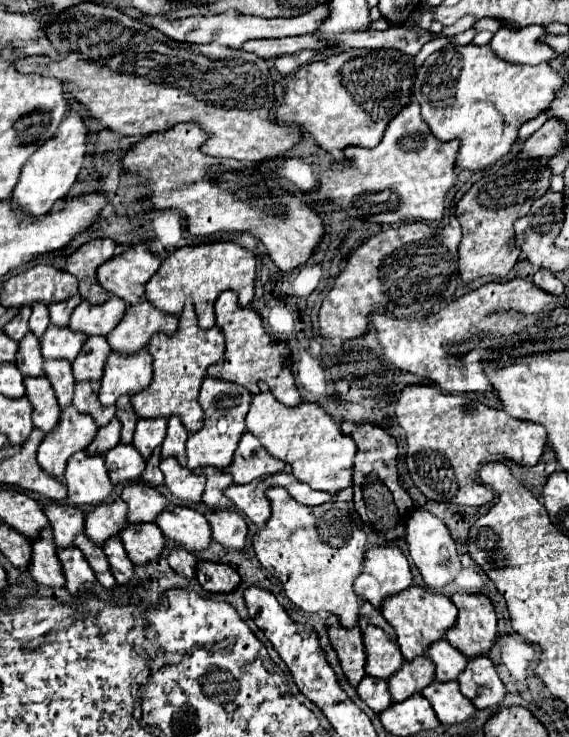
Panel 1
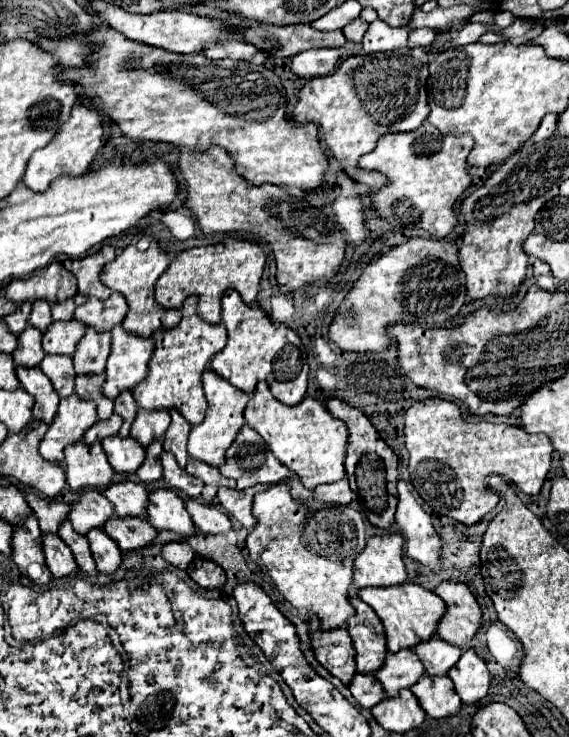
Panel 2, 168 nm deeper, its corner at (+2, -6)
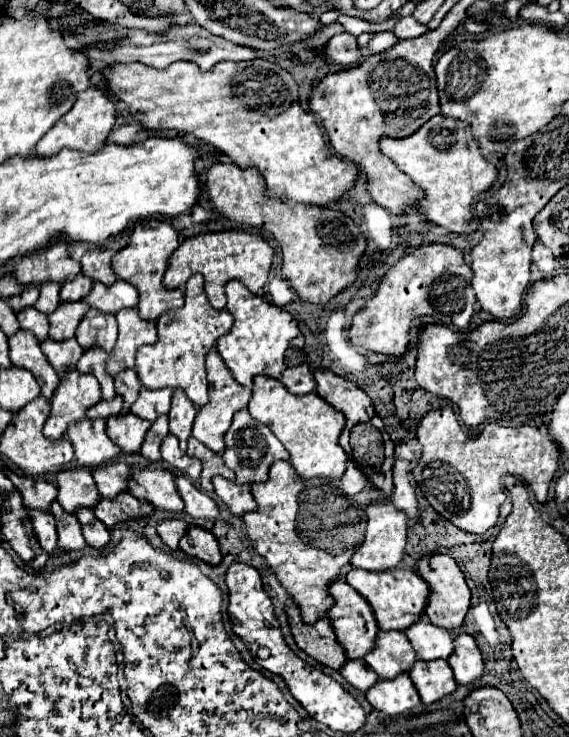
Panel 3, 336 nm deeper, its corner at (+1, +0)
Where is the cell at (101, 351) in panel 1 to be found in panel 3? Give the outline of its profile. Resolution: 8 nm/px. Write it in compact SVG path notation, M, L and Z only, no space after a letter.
M89 309L77 327L75 339L83 349L99 347L99 349L111 353L115 347L115 341L117 341L115 315Z

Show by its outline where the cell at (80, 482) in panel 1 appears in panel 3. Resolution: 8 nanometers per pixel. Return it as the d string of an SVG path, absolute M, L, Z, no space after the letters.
M101 417L85 419L81 421L81 425L73 425L73 429L69 429L67 433L67 439L73 443L79 467L103 467L121 453L121 449L117 449L117 445L109 441L105 433L105 419Z

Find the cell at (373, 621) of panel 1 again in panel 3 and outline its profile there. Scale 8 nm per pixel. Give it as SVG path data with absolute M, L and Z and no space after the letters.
M337 579L331 583L331 591L335 597L335 605L329 609L329 619L333 623L333 629L337 633L339 643L343 645L345 653L349 659L363 659L367 653L373 651L375 641L377 641L377 633L379 633L379 625L375 621L375 613L373 609L367 605L365 599L361 599L361 595L347 585L343 579Z

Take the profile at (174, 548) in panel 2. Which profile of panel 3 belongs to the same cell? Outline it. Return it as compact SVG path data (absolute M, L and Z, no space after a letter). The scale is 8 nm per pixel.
M167 519L167 521L163 521L163 523L157 527L157 531L159 531L161 541L163 541L169 549L177 551L177 549L179 549L179 539L187 533L187 523L181 521L181 519Z

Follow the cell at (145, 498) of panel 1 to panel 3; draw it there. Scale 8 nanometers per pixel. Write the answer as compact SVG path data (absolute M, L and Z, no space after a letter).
M111 463L105 469L95 469L93 477L97 481L97 489L105 499L117 499L121 493L127 491L131 467L125 463Z

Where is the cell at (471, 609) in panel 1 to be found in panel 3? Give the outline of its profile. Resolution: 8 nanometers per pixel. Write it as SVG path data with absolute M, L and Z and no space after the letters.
M431 555L429 559L421 559L417 563L417 573L427 581L427 585L431 587L431 597L429 597L429 605L425 609L425 615L429 617L429 621L437 627L443 627L447 631L459 629L465 621L465 615L469 611L471 605L471 591L465 583L465 575L459 569L459 565L449 557L449 555Z

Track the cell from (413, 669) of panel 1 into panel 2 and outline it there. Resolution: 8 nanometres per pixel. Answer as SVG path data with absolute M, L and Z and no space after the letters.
M398 651L386 655L382 671L376 673L376 679L382 683L388 697L398 695L400 689L412 687L424 675L422 661L414 651Z

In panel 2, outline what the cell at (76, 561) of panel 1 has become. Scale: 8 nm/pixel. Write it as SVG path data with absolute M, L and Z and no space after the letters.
M42 535L42 547L46 565L54 577L68 577L78 571L70 547L58 535Z

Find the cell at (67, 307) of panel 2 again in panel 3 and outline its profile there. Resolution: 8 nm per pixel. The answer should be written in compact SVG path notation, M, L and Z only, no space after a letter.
M77 275L75 281L63 283L63 287L61 287L61 301L79 301L79 299L83 299L89 293L91 285L93 285L93 281L89 281L87 277Z

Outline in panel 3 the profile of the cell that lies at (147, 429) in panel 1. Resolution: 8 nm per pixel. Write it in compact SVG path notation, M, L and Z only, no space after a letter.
M141 389L139 399L133 403L131 413L137 415L139 419L145 419L153 423L157 417L167 415L171 409L171 389L161 389L161 391L149 391Z

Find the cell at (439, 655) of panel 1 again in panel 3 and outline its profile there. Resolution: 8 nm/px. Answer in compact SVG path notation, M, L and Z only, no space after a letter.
M423 617L405 631L407 639L411 641L417 659L435 661L435 659L449 659L453 653L453 635L447 629L435 627L431 621Z

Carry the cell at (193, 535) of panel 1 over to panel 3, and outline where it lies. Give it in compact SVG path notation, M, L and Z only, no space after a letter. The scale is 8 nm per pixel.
M133 469L129 493L139 501L147 501L161 511L181 513L185 509L175 485L175 477L165 469Z

